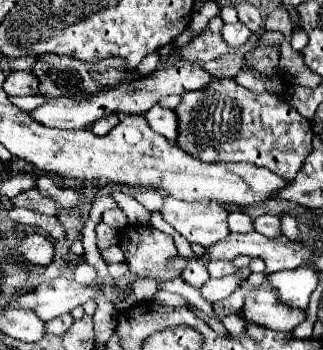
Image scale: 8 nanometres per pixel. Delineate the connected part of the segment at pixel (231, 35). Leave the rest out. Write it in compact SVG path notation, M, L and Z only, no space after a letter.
M236 22L236 24L224 24L222 28L222 34L224 34L224 40L228 42L228 46L232 48L240 48L244 46L254 34L248 26L244 26L242 22Z

